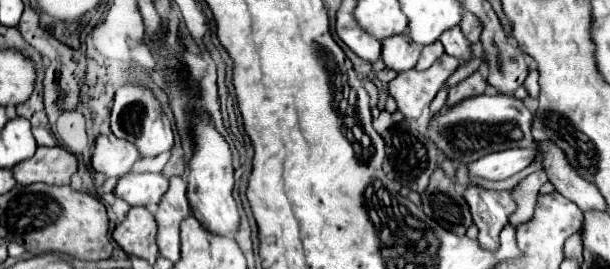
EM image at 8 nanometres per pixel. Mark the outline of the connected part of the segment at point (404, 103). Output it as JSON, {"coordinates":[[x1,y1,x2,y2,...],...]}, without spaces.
{"coordinates":[[443,54,431,68,423,72,399,72,397,78,389,82,389,94,395,98,397,110,405,118,417,120,457,68,459,60,453,60,451,56]]}

